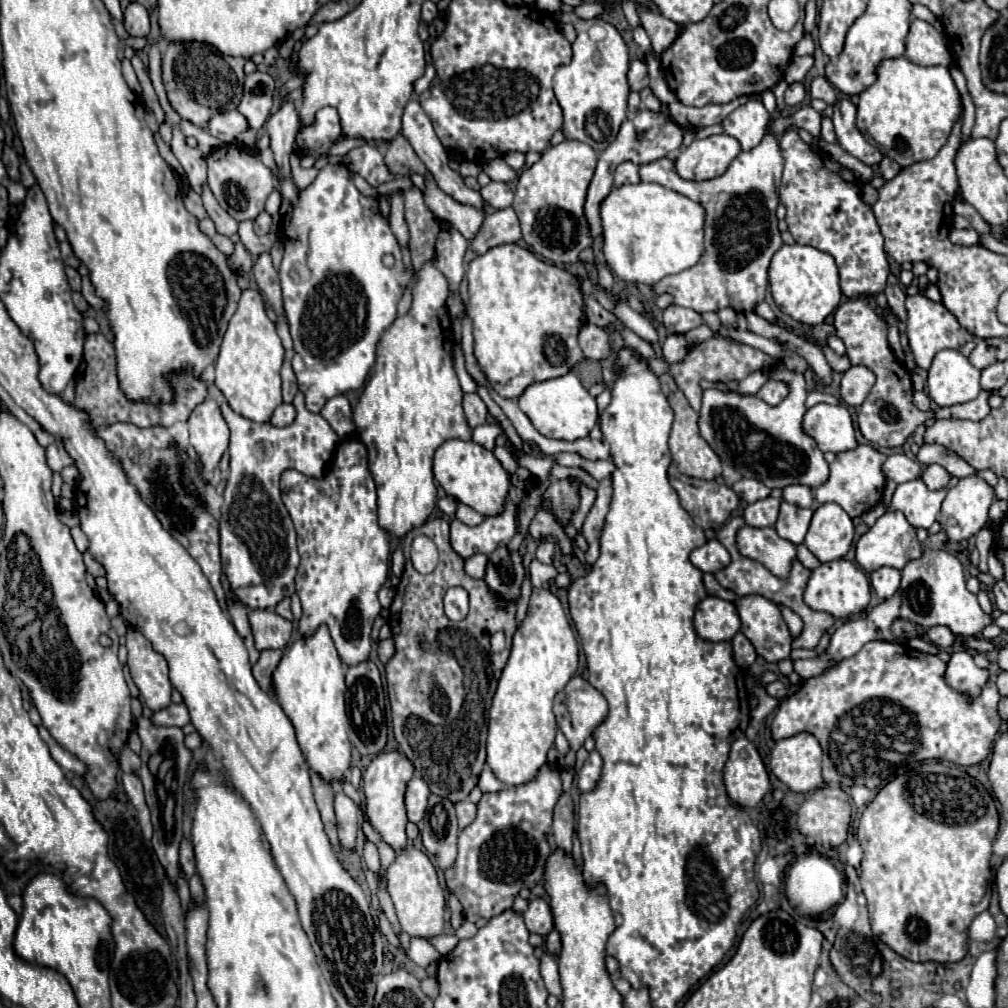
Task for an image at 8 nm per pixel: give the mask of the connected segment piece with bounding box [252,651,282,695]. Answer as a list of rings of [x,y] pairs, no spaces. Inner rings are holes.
[[[262,651],[258,663],[252,667],[252,673],[254,673],[256,681],[270,695],[274,695],[272,675],[274,675],[274,669],[278,667],[278,663],[280,663],[280,657],[282,657],[282,651]]]

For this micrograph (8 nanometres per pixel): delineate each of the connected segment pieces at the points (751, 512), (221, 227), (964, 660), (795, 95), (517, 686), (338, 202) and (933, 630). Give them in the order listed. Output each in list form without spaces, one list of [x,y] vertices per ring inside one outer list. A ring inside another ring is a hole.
[[[766,497],[756,503],[750,503],[744,509],[744,521],[750,527],[772,527],[778,517],[778,507],[780,501],[774,497]]]
[[[206,183],[202,185],[202,201],[204,201],[204,207],[206,207],[210,219],[216,223],[216,231],[218,231],[218,233],[230,237],[230,235],[234,235],[234,233],[238,231],[236,219],[230,217],[230,215],[218,205],[218,201],[214,199],[214,195],[212,195],[212,191],[208,189]]]
[[[956,651],[948,663],[946,681],[956,691],[978,695],[988,681],[988,669],[980,669],[968,651]]]
[[[794,83],[788,87],[786,95],[784,95],[784,101],[788,107],[796,107],[798,103],[802,103],[802,99],[806,97],[806,89],[802,83]]]
[[[532,587],[526,619],[522,627],[516,629],[514,633],[512,653],[502,671],[502,677],[498,681],[498,689],[492,699],[492,707],[490,707],[488,743],[486,743],[488,745],[488,765],[492,767],[494,775],[504,785],[524,785],[524,783],[534,781],[540,767],[546,763],[546,753],[548,749],[554,747],[554,735],[556,735],[556,719],[552,713],[552,703],[554,703],[556,693],[564,689],[564,685],[570,681],[576,669],[578,669],[578,641],[566,619],[560,599],[548,589]]]
[[[344,165],[324,167],[316,181],[300,193],[294,215],[284,227],[284,259],[280,265],[284,313],[290,325],[294,351],[298,353],[292,359],[292,369],[298,379],[298,389],[306,395],[308,411],[320,413],[328,399],[356,391],[364,385],[370,369],[376,363],[376,343],[382,331],[396,319],[398,301],[402,299],[404,289],[412,277],[414,271],[412,267],[404,267],[400,245],[390,231],[388,221],[380,215],[378,201],[364,197],[352,185],[350,171]],[[380,239],[390,239],[390,253],[396,259],[394,267],[386,267],[382,263],[382,257],[388,253],[388,249],[382,247]]]
[[[930,627],[930,629],[928,629],[928,637],[930,637],[930,641],[932,641],[934,645],[938,645],[940,649],[942,649],[942,647],[948,649],[948,647],[952,647],[954,641],[956,641],[956,635],[954,635],[948,627]]]

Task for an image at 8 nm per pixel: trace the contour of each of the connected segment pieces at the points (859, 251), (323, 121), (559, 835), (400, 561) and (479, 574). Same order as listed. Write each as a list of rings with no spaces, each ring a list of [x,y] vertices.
[[[794,129],[780,139],[784,175],[778,195],[786,205],[788,231],[796,243],[828,251],[840,271],[840,289],[848,299],[870,297],[884,291],[890,265],[884,251],[884,235],[874,219],[874,211],[862,201],[862,189],[854,173],[838,161],[814,151]]]
[[[324,107],[316,113],[316,121],[296,135],[298,147],[306,155],[324,155],[340,139],[340,121],[334,107]]]
[[[562,793],[554,807],[552,841],[556,847],[570,853],[572,851],[572,835],[574,835],[574,801],[568,793]]]
[[[396,549],[391,553],[391,572],[396,575],[396,577],[402,576],[402,571],[405,567],[405,557],[402,555],[400,549]]]
[[[472,555],[470,559],[466,559],[466,573],[474,579],[482,579],[486,571],[486,563],[488,563],[486,555]]]

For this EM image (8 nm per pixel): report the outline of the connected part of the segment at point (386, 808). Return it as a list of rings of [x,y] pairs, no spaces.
[[[398,749],[382,751],[380,755],[376,755],[362,775],[362,783],[364,783],[362,789],[364,789],[364,795],[366,795],[368,819],[378,829],[382,839],[388,845],[392,845],[394,849],[406,847],[404,827],[408,823],[408,817],[406,817],[406,807],[404,807],[404,791],[406,791],[406,785],[412,779],[412,775],[414,775],[414,765]]]

